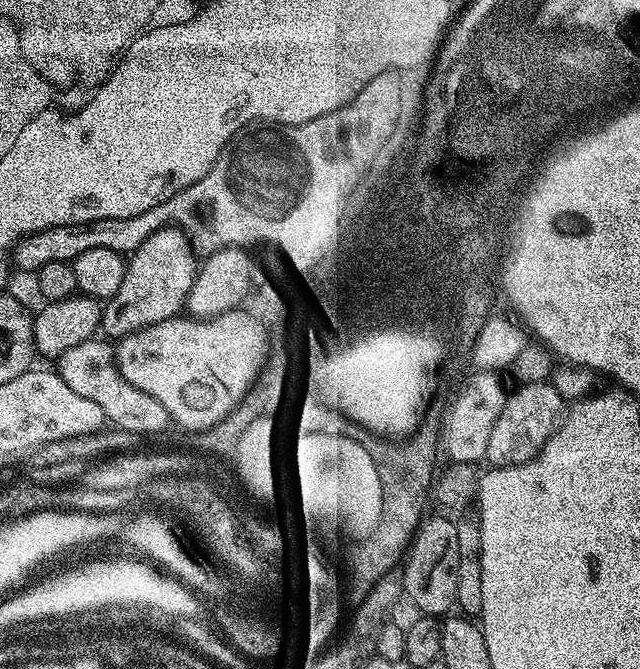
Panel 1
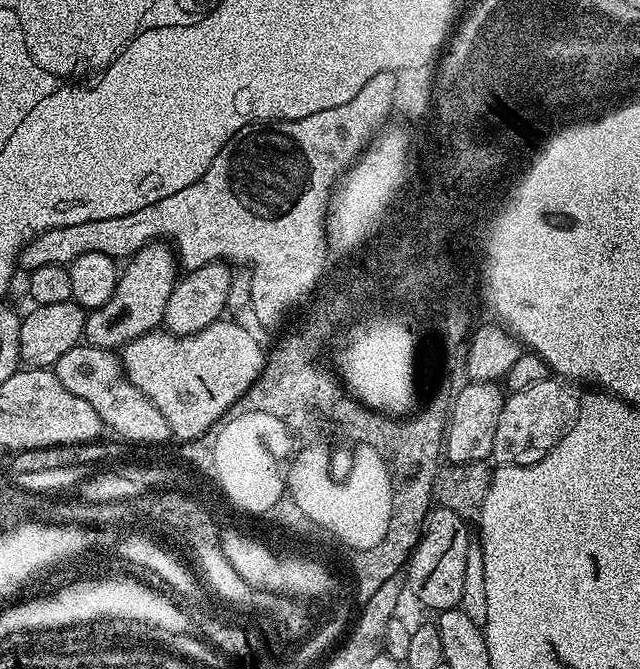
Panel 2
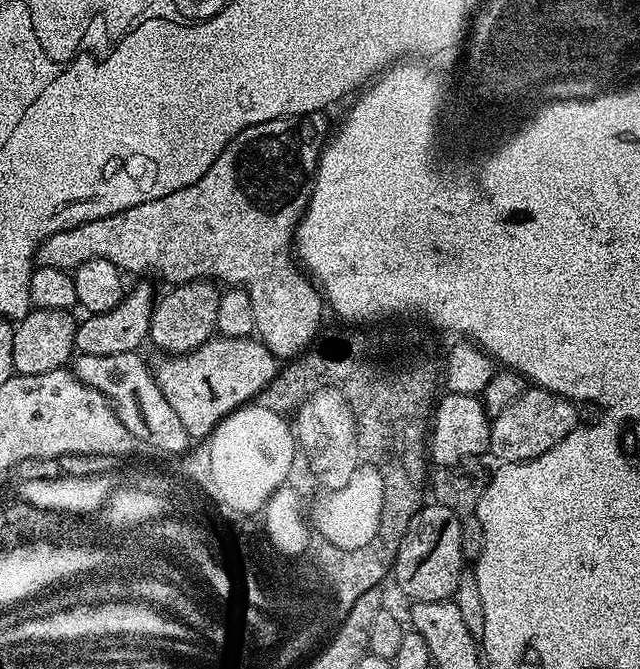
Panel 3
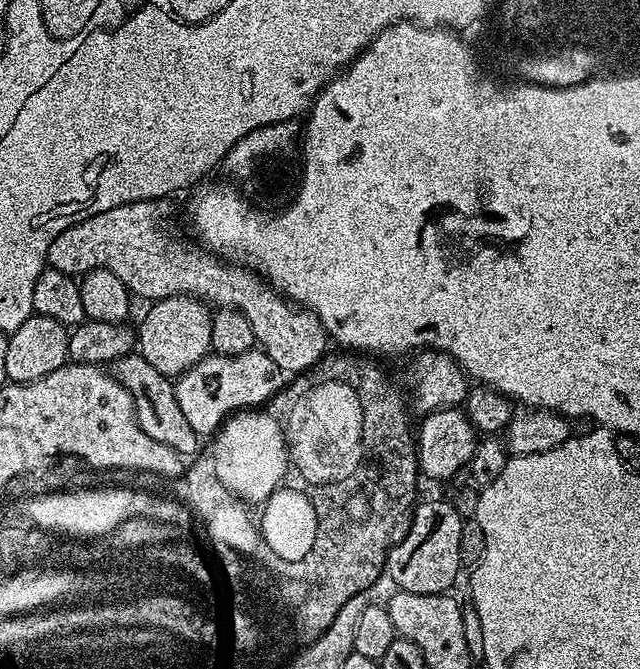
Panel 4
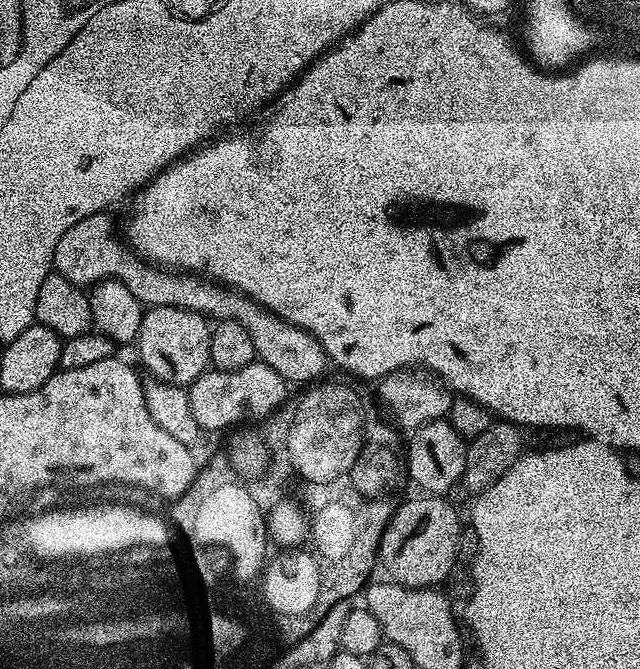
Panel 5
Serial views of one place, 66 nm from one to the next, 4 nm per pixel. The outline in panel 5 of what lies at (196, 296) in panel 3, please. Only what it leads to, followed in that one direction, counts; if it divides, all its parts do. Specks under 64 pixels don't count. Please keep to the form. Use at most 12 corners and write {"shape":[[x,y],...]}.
{"shape":[[145,311],[134,348],[151,379],[189,386],[209,367],[209,321]]}

